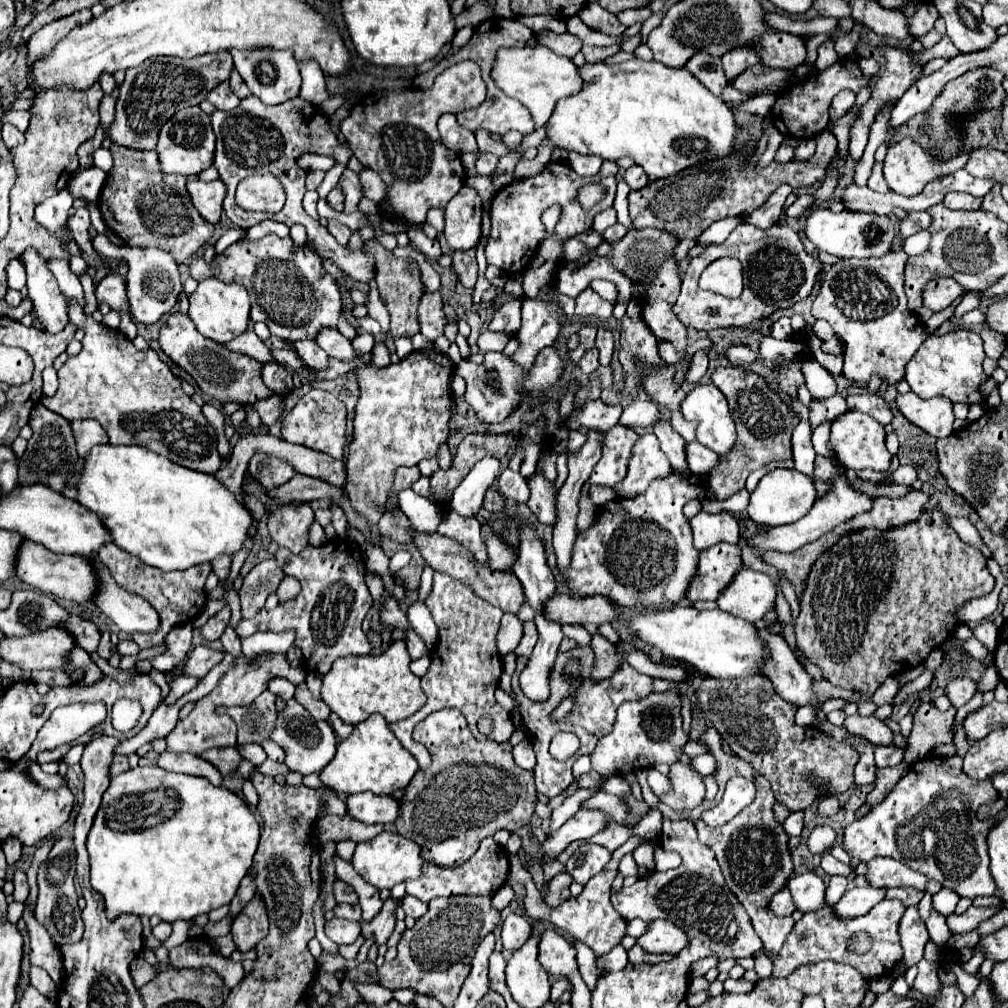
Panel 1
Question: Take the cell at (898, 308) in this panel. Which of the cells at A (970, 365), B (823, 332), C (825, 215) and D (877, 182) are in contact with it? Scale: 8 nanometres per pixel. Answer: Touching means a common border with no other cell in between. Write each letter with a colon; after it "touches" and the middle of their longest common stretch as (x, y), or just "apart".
A: touches (933, 336)
B: touches (827, 323)
C: touches (865, 257)
D: apart

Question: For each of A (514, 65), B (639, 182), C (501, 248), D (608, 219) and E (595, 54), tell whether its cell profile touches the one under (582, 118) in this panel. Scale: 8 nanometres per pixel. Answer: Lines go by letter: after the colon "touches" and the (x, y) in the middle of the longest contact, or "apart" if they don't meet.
A: touches (568, 96)
B: touches (644, 170)
C: touches (532, 175)
D: apart
E: touches (595, 62)

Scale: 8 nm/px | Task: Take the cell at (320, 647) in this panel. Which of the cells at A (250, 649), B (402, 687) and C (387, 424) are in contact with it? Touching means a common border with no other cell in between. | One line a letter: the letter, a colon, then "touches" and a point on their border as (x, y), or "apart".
A: touches (274, 632)
B: touches (345, 656)
C: apart

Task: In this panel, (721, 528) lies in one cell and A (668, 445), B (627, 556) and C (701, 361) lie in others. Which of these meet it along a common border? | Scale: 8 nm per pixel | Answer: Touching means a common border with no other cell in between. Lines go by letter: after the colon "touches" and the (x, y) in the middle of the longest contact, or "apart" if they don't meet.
A: apart
B: touches (692, 536)
C: apart

